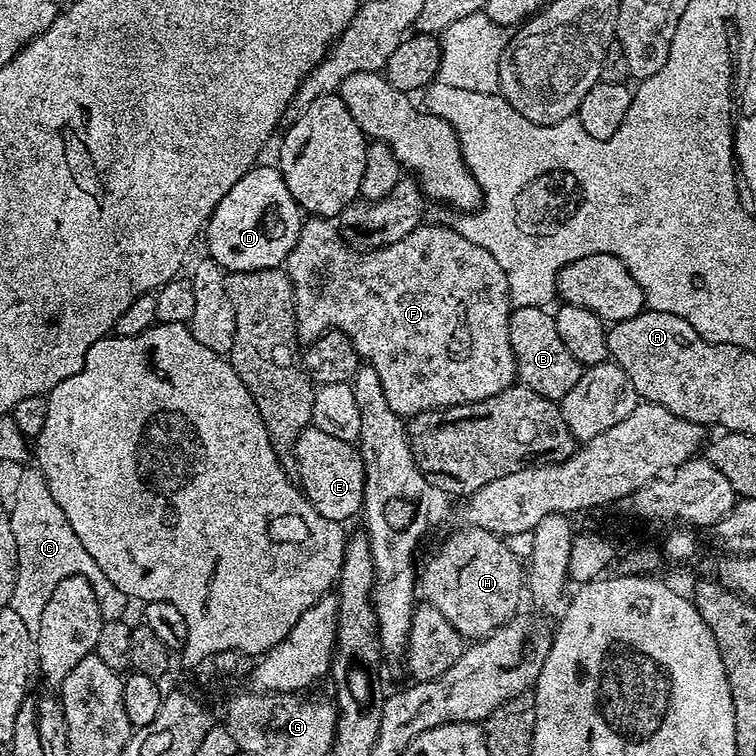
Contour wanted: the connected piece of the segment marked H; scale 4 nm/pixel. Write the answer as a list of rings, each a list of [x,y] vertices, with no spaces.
[[[460,526],[460,529],[433,554],[428,565],[423,565],[418,576],[418,588],[427,603],[438,606],[451,624],[456,627],[458,634],[465,641],[475,642],[497,632],[501,626],[517,615],[520,608],[520,595],[526,592],[526,568],[514,553],[508,549],[509,541],[496,535],[490,530]]]

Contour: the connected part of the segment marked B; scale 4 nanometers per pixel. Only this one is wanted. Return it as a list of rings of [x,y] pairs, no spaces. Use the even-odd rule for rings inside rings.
[[[522,306],[513,308],[510,318],[510,346],[516,359],[516,374],[525,388],[542,394],[547,400],[561,401],[578,382],[582,365],[570,350],[566,350],[562,338],[558,338],[558,326],[554,326],[554,315],[547,307]]]

